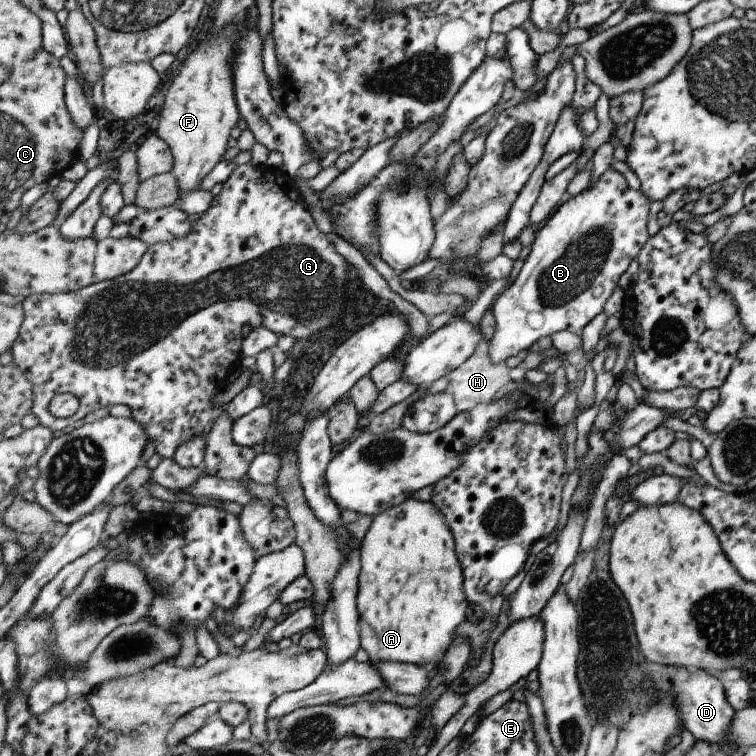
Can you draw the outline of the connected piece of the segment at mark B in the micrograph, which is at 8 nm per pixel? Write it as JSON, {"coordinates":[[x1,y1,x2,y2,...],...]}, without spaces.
{"coordinates":[[609,168,600,178,597,183,591,188,587,188,578,195,570,197,570,199,563,203,556,212,548,219,545,226,536,232,535,243,531,246,531,252,524,261,521,272,515,279,514,283,505,289,504,292,498,296,498,299,492,306,492,312,496,319,496,332,493,339,489,342,489,357,494,364,502,364,505,360,511,357,523,358,530,349,535,348,537,340,541,340,543,336,554,337,556,333,562,331,575,332,581,335,582,331,599,315,604,312,607,302,615,293,619,286,621,276,629,270,631,262,635,258,640,257,640,253,644,250,645,244,652,238,647,232,647,222,649,222,650,209,653,202,641,191,631,190,625,176,620,171,617,172,615,168]]}

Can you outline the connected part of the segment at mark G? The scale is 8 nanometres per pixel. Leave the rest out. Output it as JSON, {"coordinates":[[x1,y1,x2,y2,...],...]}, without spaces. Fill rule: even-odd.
{"coordinates":[[250,163,238,166,232,178,223,184,222,191,215,196,213,206,199,216,197,222,193,224,191,233,183,239,171,243,149,245,148,252,144,254,136,269,113,280,95,280,93,284,81,290,55,294,33,294,33,296,26,297,24,302,25,320,20,337,12,349,12,358,13,363,25,372,25,376,35,386,35,406,33,406,32,413,39,418,41,425,59,433,67,426,73,426,77,420,85,418,88,412,95,412,105,406,111,408,123,404,133,410,132,418,141,422,141,426,145,426,145,430,149,432,149,441,155,442,156,452,162,458,174,458,180,446,190,439,197,435,208,436,216,421,223,415,221,408,215,408,211,404,211,398,229,380,229,374,225,370,231,368,239,360,237,356,243,356,243,338,245,338,243,328,247,324,251,328,264,327,279,336,289,336,295,340,311,338,311,336,335,326,337,320,343,316,345,304,349,298,347,280,349,280,350,265,337,252,337,248,329,240,329,236,325,232,321,232,317,222,312,218,306,205,305,196,300,190,299,184,295,183,292,176,282,168,270,168,266,165,253,166],[61,392,70,392,79,400,78,411,70,417,56,418,49,412,51,398]]}

